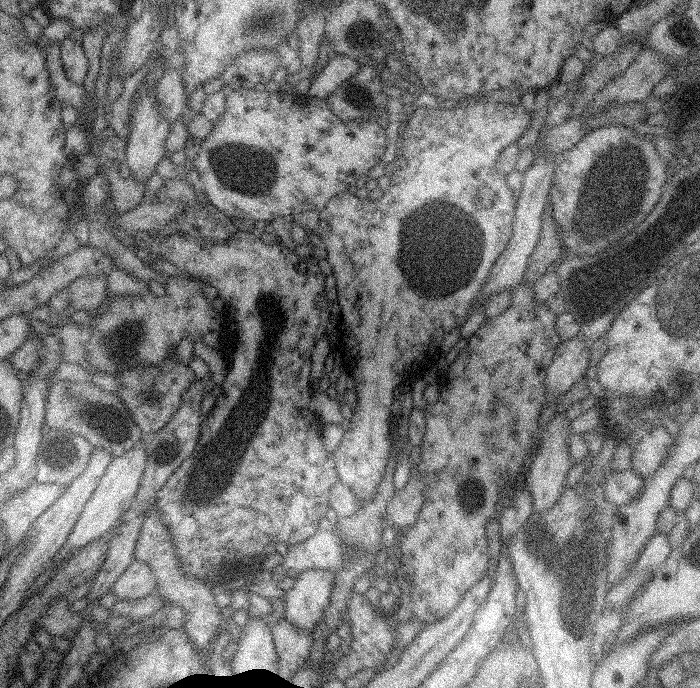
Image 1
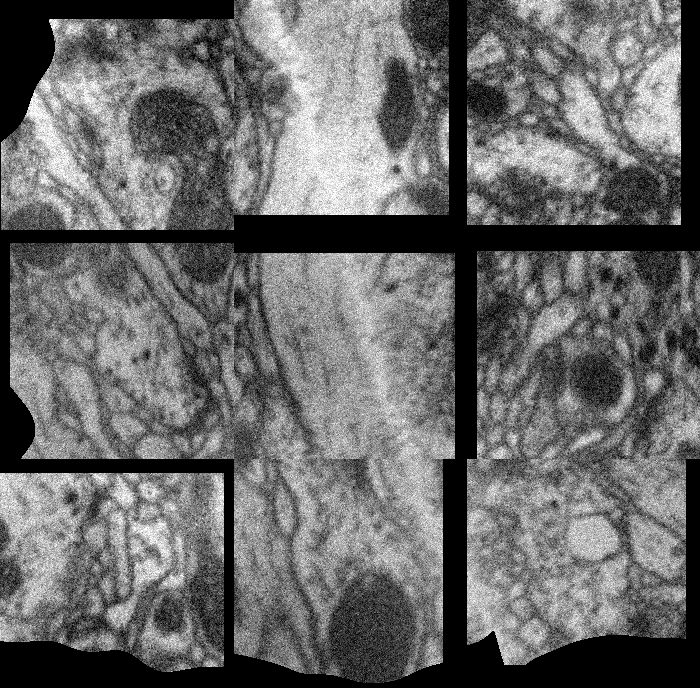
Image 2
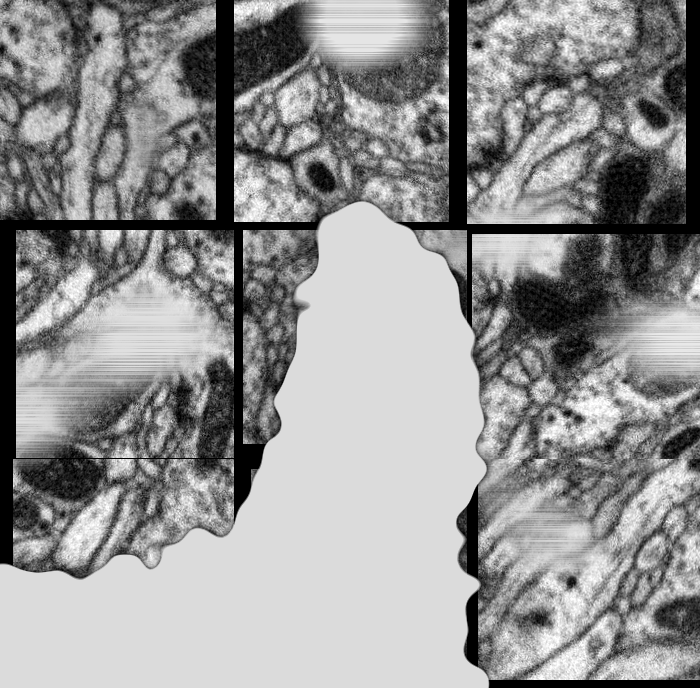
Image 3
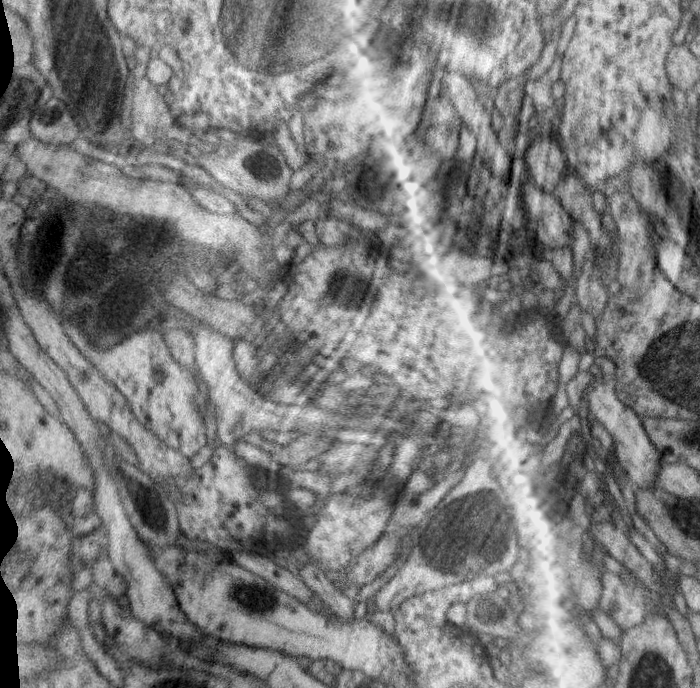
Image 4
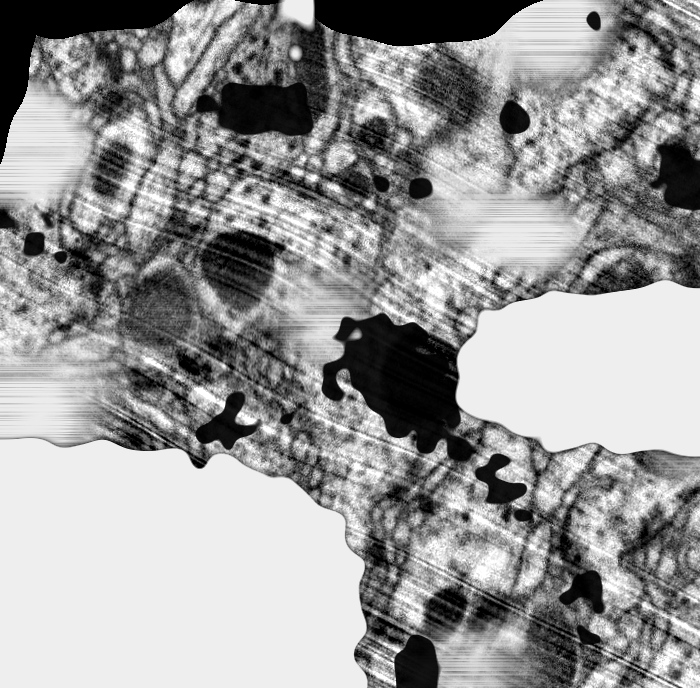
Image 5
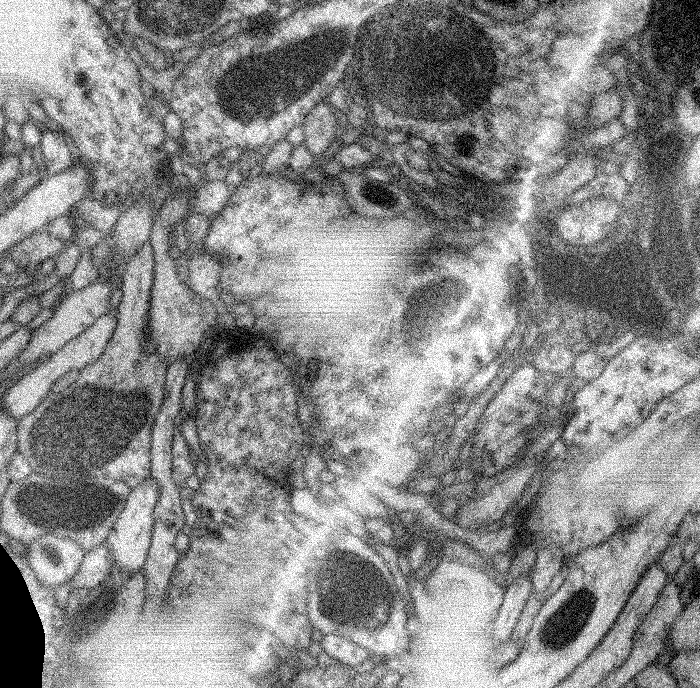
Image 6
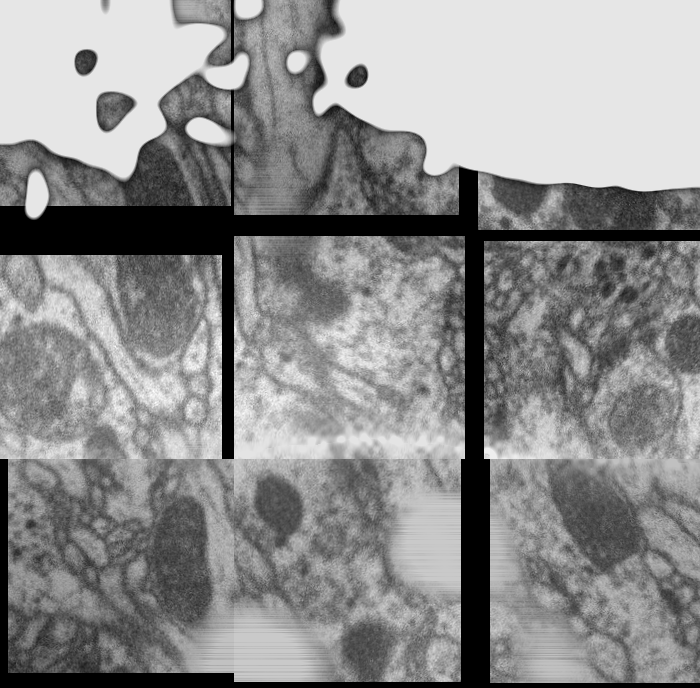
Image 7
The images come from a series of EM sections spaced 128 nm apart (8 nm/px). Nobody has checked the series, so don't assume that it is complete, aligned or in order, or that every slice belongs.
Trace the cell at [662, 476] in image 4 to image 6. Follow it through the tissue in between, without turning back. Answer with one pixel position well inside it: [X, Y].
[96, 566]

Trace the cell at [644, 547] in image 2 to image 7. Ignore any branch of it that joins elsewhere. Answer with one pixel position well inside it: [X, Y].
[665, 536]

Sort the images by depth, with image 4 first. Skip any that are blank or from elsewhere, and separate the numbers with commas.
4, 6, 3, 1, 5, 7, 2

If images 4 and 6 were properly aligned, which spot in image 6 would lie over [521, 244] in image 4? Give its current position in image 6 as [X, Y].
[247, 267]

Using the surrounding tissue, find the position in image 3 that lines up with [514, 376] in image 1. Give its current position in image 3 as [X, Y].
[486, 436]

